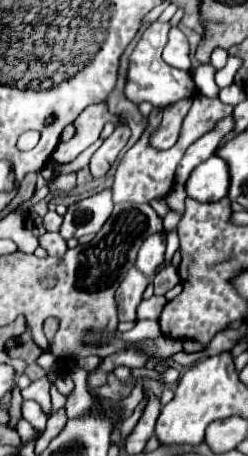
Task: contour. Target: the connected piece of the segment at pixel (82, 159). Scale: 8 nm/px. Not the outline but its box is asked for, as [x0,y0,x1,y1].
[55,138,103,174]

